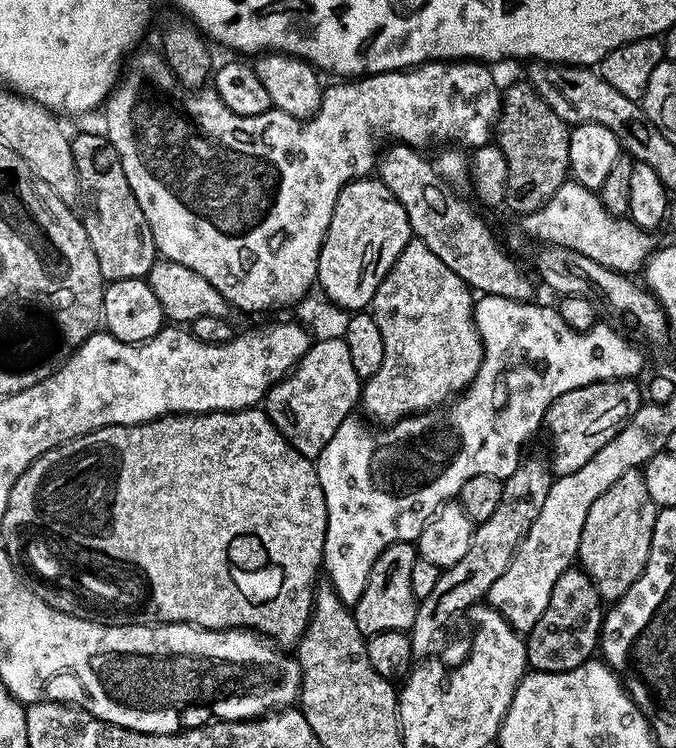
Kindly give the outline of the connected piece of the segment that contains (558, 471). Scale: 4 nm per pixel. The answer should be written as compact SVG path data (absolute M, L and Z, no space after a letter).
M635 379L600 380L596 384L583 384L580 388L566 390L557 400L548 407L546 417L546 432L552 435L552 464L550 468L556 476L565 476L590 462L594 454L610 438L614 438L617 429L621 427L633 414L640 409L642 403L642 388L636 385Z

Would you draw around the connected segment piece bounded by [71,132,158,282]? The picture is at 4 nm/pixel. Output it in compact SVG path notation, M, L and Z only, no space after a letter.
M80 132L71 137L74 166L80 175L80 187L83 195L88 195L88 216L83 217L84 229L90 238L90 246L94 246L94 258L98 258L98 270L105 281L142 280L154 267L158 259L154 234L150 230L150 222L146 222L146 214L142 214L142 206L138 206L138 198L134 198L134 190L130 190L130 182L126 182L126 170L122 170L122 158L118 158L118 150L108 140L107 135L96 132Z

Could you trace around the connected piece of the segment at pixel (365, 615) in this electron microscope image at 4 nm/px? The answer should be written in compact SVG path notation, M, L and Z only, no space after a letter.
M397 540L374 562L370 570L370 578L366 582L366 590L362 590L362 598L354 606L354 615L358 630L364 637L379 632L403 632L411 629L416 621L417 598L410 586L410 574L414 570L414 562L418 559L415 543Z

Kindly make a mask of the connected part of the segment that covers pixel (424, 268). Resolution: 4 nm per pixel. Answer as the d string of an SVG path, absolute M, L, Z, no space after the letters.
M415 238L409 240L408 245L402 250L402 254L396 259L394 266L386 274L384 281L378 286L378 290L374 294L370 305L370 314L378 322L378 330L382 330L384 357L382 358L380 369L372 376L367 377L366 383L362 388L362 408L364 404L366 415L377 416L380 419L377 421L380 422L395 422L403 420L405 416L414 416L422 412L427 412L435 409L437 406L443 405L453 394L463 393L464 389L471 384L472 379L478 374L480 364L484 360L484 346L480 338L480 333L476 330L473 293L470 291L468 285L462 282L462 278L458 278L458 274L454 274L454 270L450 270L450 266L446 266L446 262L442 262L442 258L438 258L438 254L434 254L434 250L427 248L421 240Z

